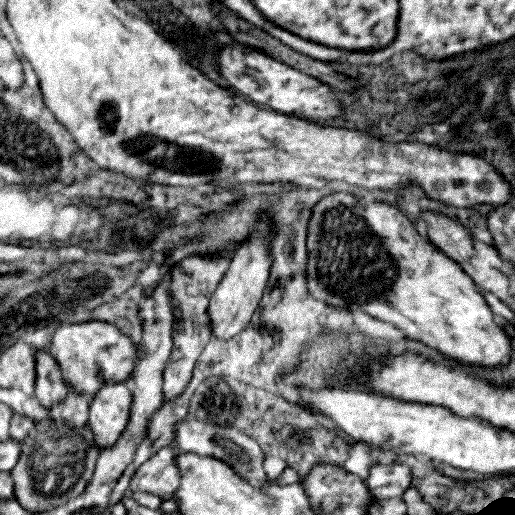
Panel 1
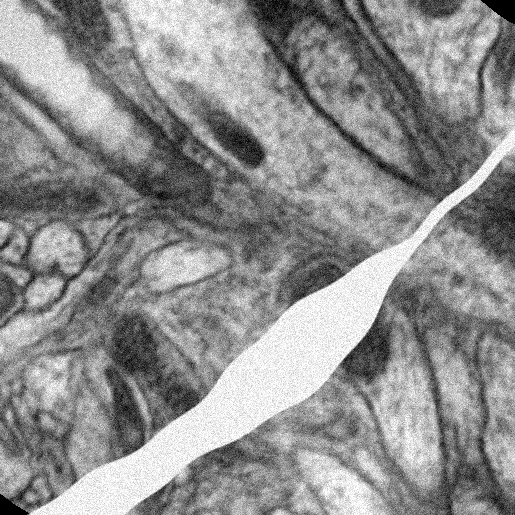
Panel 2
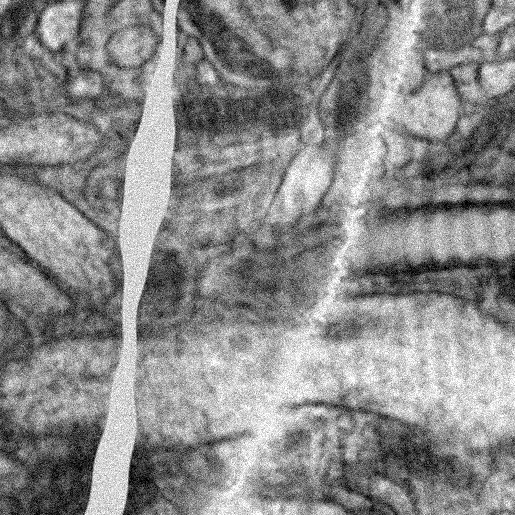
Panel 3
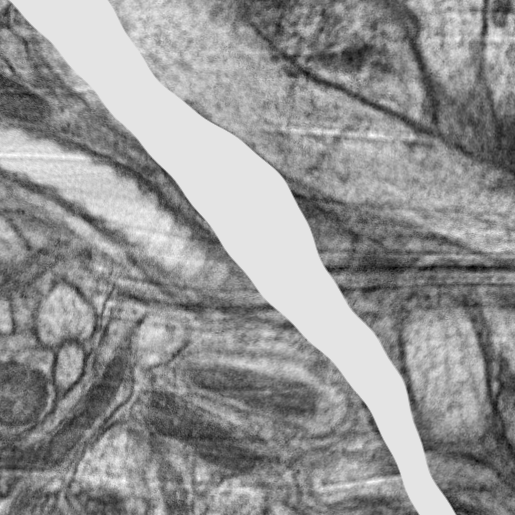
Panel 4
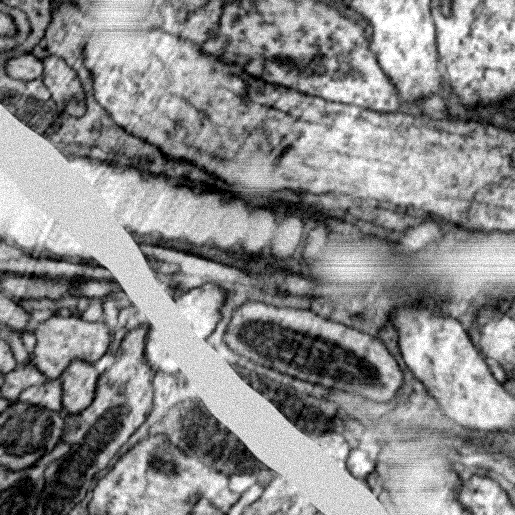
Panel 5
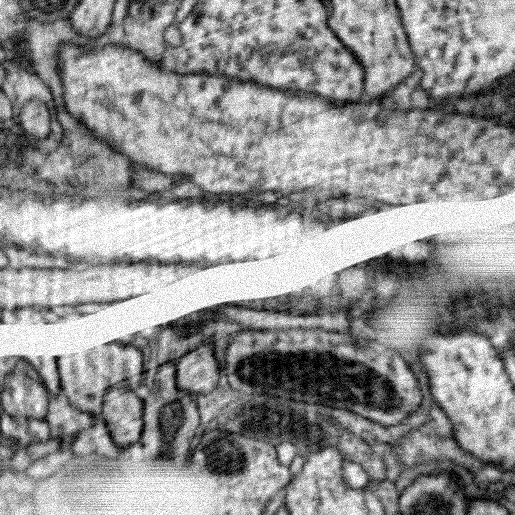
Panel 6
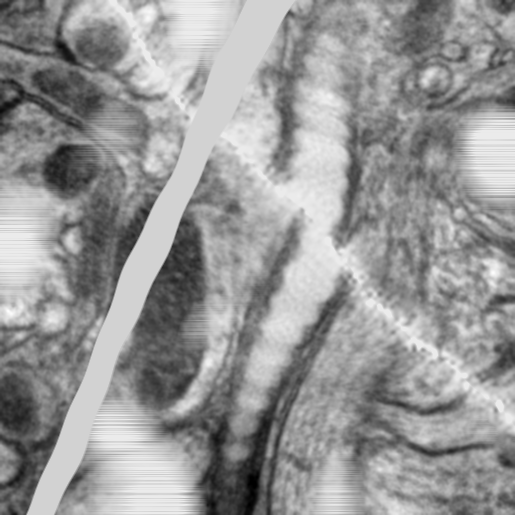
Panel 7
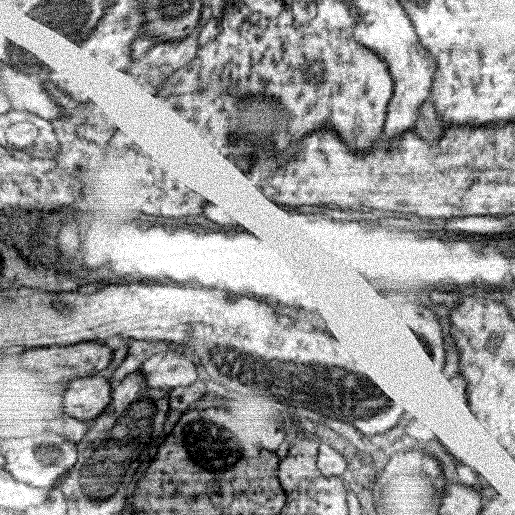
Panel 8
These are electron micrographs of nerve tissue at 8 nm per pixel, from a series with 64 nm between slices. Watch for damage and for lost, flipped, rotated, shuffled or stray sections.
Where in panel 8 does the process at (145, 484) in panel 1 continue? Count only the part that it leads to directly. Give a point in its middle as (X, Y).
(214, 470)

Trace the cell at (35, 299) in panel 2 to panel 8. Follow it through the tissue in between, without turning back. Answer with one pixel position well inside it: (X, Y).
(87, 396)

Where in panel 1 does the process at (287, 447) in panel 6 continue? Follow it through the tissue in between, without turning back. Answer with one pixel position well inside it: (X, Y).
(275, 466)

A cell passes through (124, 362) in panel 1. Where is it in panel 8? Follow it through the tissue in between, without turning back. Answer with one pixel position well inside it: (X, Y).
(56, 366)

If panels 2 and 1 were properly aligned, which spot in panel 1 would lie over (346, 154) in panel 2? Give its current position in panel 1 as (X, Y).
(294, 125)

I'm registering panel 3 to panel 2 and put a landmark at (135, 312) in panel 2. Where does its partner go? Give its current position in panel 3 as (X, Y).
(300, 127)

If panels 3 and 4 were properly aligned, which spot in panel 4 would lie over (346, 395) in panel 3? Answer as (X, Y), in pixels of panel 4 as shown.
(292, 75)

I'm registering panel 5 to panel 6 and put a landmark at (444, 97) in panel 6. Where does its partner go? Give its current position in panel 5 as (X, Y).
(482, 112)

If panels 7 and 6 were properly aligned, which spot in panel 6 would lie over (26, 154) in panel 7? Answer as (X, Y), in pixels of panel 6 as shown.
(222, 502)

